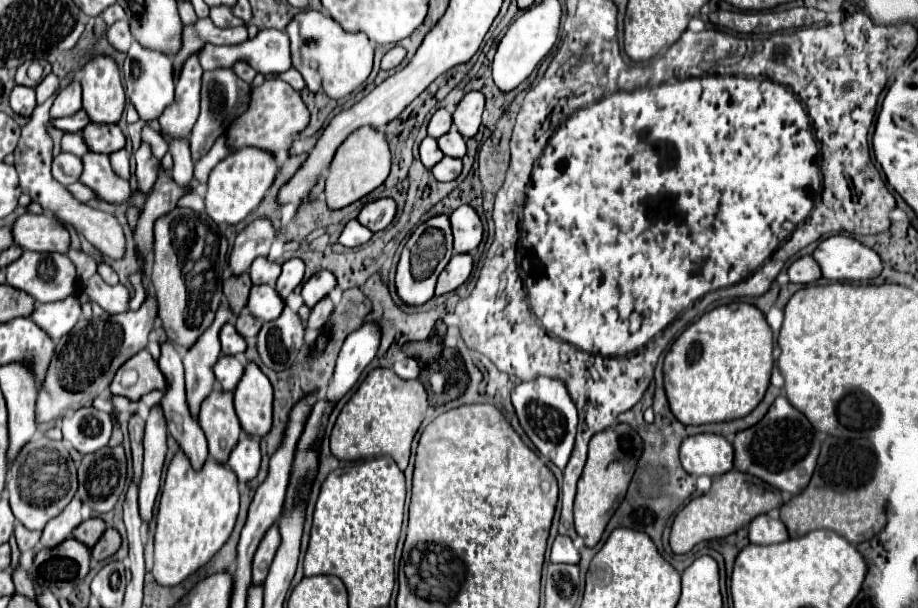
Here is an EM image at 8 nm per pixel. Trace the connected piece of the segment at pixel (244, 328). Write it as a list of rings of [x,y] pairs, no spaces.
[[[246,309],[236,317],[234,321],[234,327],[238,329],[238,333],[244,337],[244,339],[250,339],[250,337],[256,337],[258,331],[260,331],[260,321],[256,321]]]

